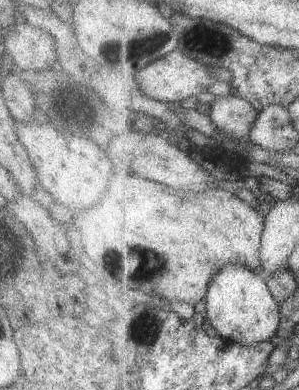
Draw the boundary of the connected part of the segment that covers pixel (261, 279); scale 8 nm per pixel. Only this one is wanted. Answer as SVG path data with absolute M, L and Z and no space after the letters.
M229 263L213 277L206 297L206 311L205 318L224 340L247 347L266 341L279 341L279 303L269 289L267 278L249 267Z

